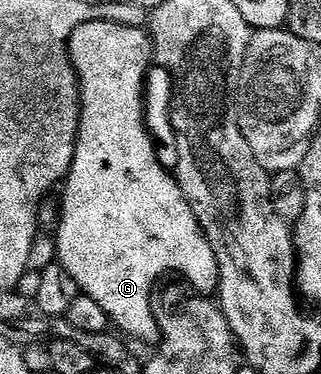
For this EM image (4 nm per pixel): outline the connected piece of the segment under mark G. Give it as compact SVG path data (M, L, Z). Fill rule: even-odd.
M97 20L82 24L74 31L68 41L68 55L72 61L72 67L76 69L76 78L80 81L80 137L76 143L72 167L68 169L67 179L62 186L64 202L59 203L59 221L54 230L56 233L56 254L60 257L57 258L58 264L62 268L66 268L66 272L70 272L70 276L76 281L82 294L90 296L90 300L96 301L108 313L111 325L121 335L127 336L129 339L137 338L140 342L156 344L160 342L161 337L155 312L152 310L152 296L161 279L165 276L179 276L185 283L192 286L196 293L212 296L217 293L220 284L220 269L218 268L218 260L214 256L214 248L208 243L208 238L202 227L199 226L177 179L159 162L158 146L149 134L145 122L145 78L154 58L152 39L141 27L135 24Z

